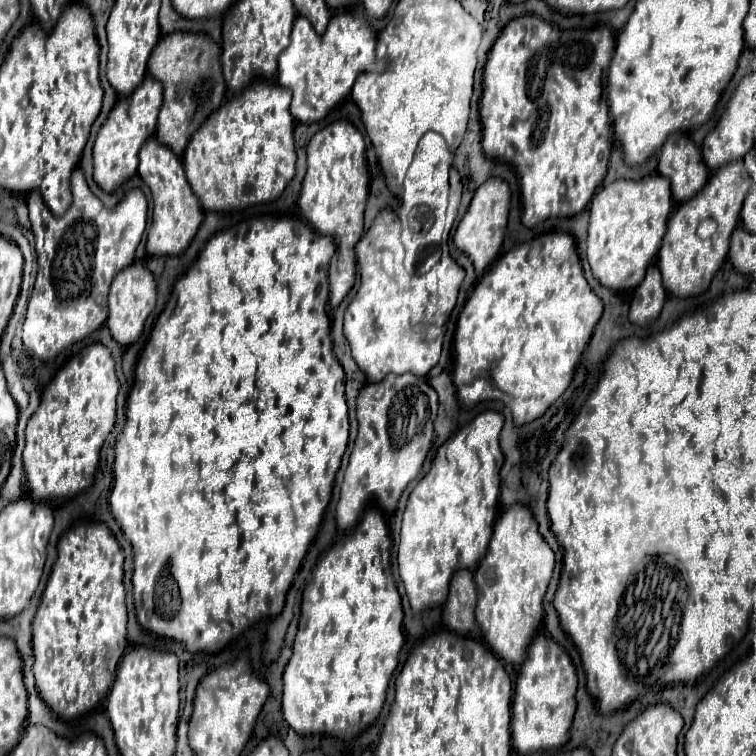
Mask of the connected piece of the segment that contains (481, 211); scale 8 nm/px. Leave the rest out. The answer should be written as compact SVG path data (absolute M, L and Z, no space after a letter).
M494 177L494 179L488 179L476 191L466 215L462 217L462 221L456 227L454 245L458 247L458 251L462 251L464 255L470 257L470 261L474 263L474 269L476 269L478 275L482 275L494 263L494 259L500 255L500 247L502 247L506 223L508 223L508 211L510 211L508 183L504 179Z

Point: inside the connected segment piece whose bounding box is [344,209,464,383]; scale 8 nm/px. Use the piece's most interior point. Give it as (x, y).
(380, 321)

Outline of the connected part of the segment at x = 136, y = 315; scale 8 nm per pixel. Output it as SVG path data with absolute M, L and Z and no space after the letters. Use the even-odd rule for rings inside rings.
M134 263L116 275L116 279L112 281L112 287L110 287L110 295L108 295L106 325L108 325L114 341L120 347L126 349L138 341L138 337L144 331L144 323L146 323L148 315L152 313L154 305L156 305L156 281L154 281L154 275L142 263Z

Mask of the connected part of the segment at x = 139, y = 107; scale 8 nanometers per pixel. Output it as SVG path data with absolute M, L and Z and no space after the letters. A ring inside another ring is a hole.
M148 75L146 81L142 81L142 85L138 85L138 89L130 97L120 99L110 111L94 143L94 181L104 193L116 191L122 183L126 183L130 177L136 175L140 147L148 137L154 135L160 107L162 107L162 85Z

